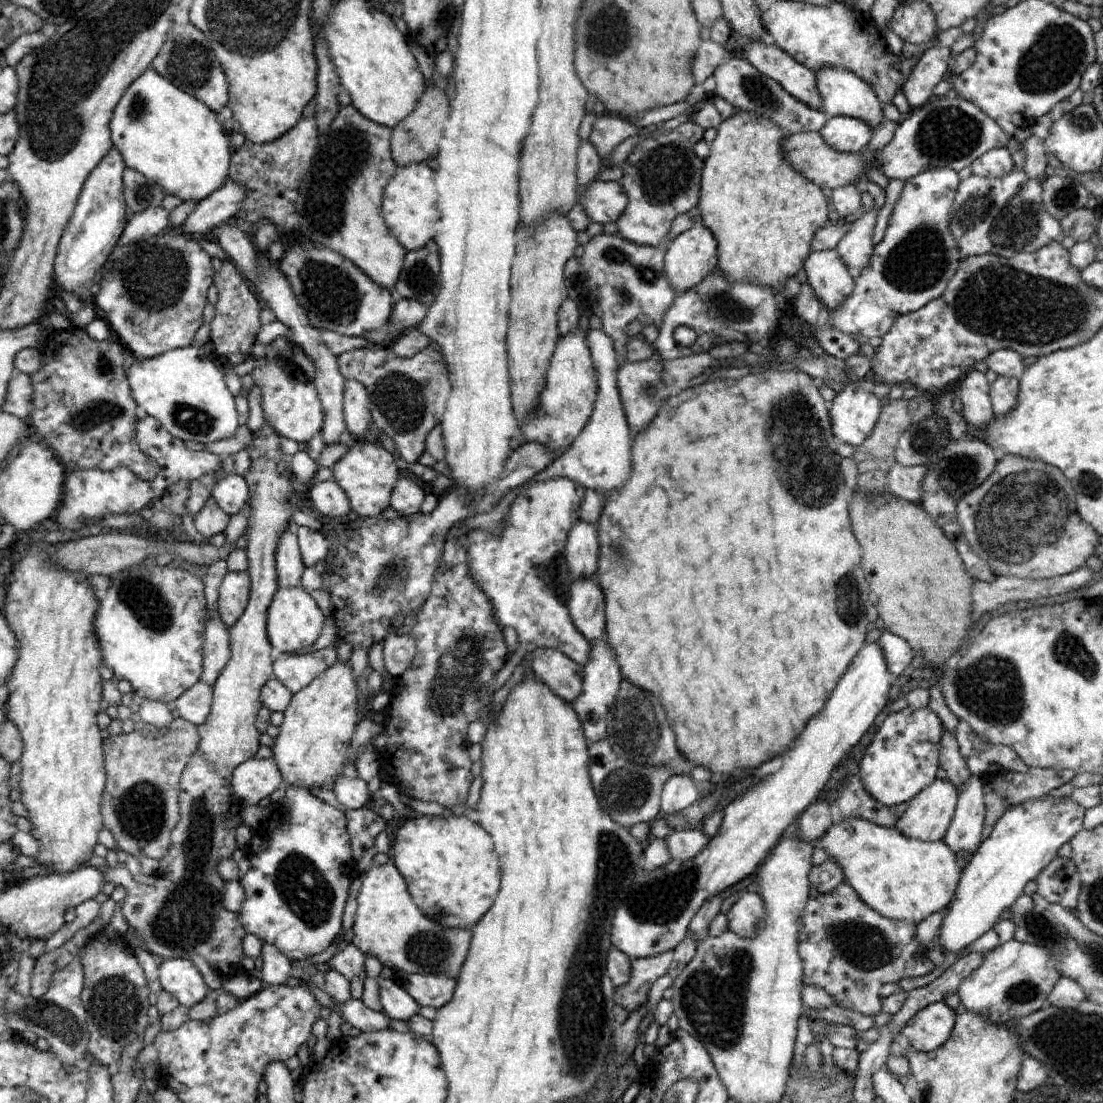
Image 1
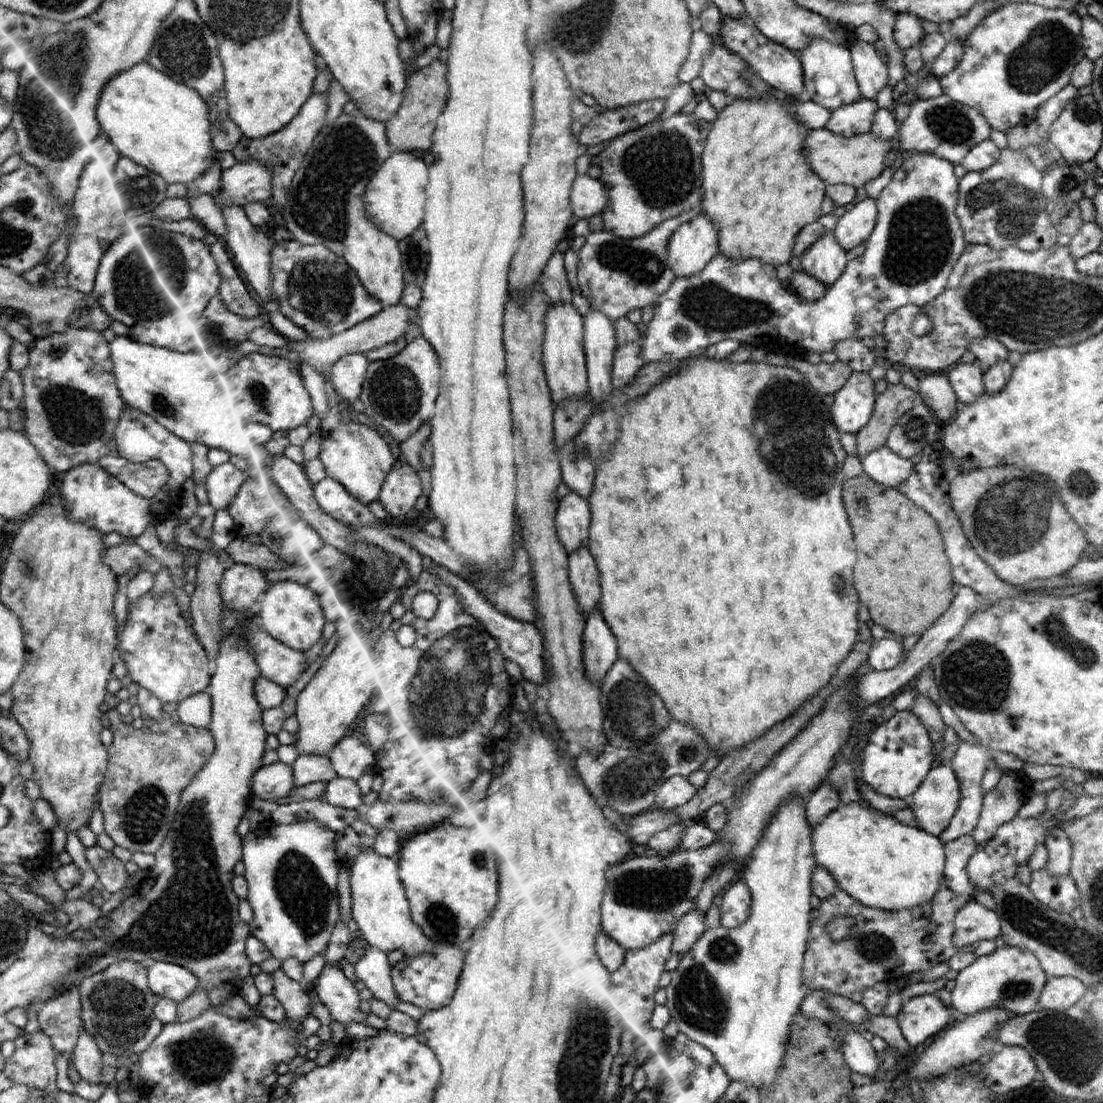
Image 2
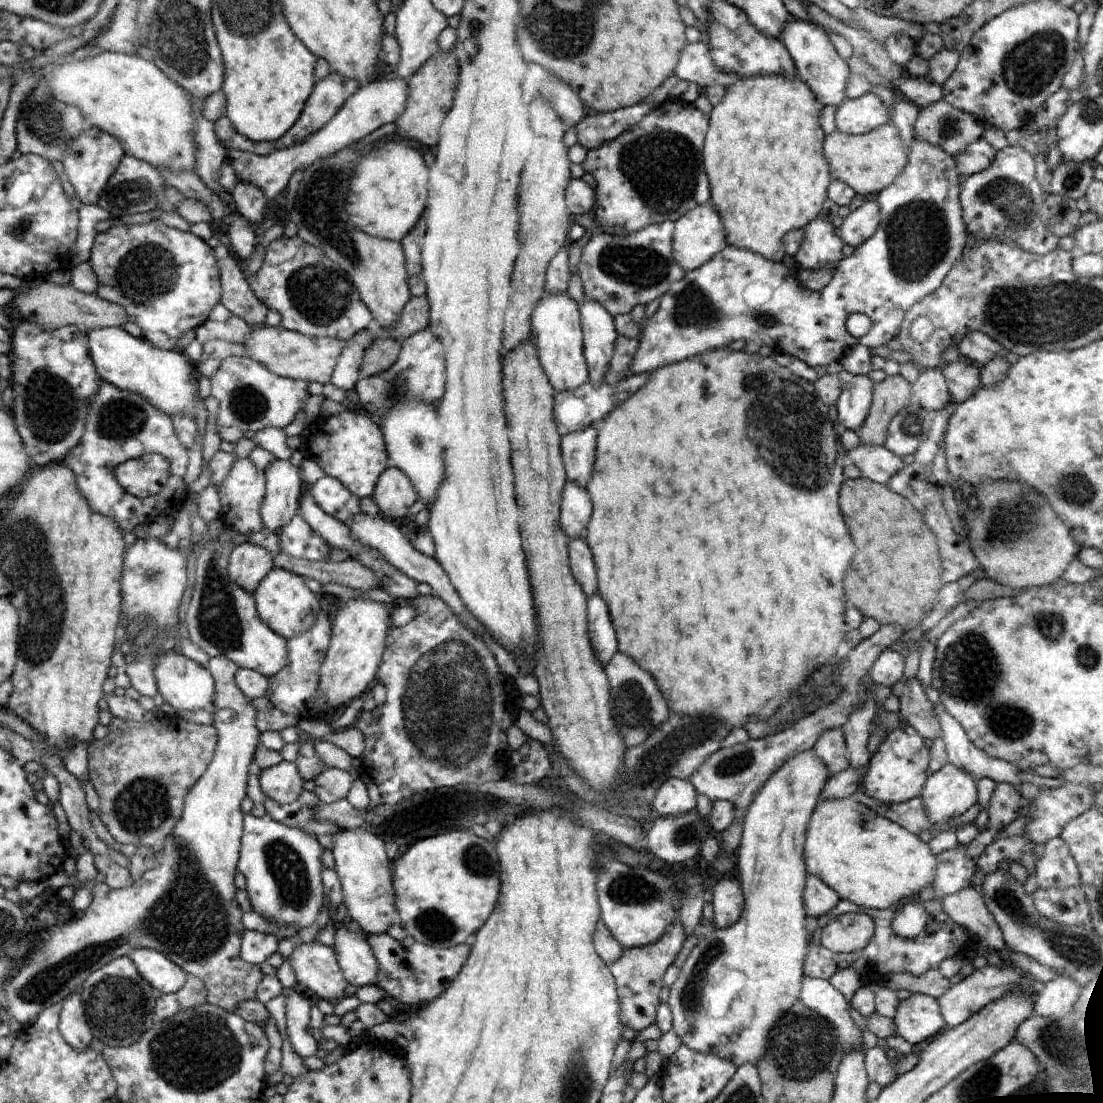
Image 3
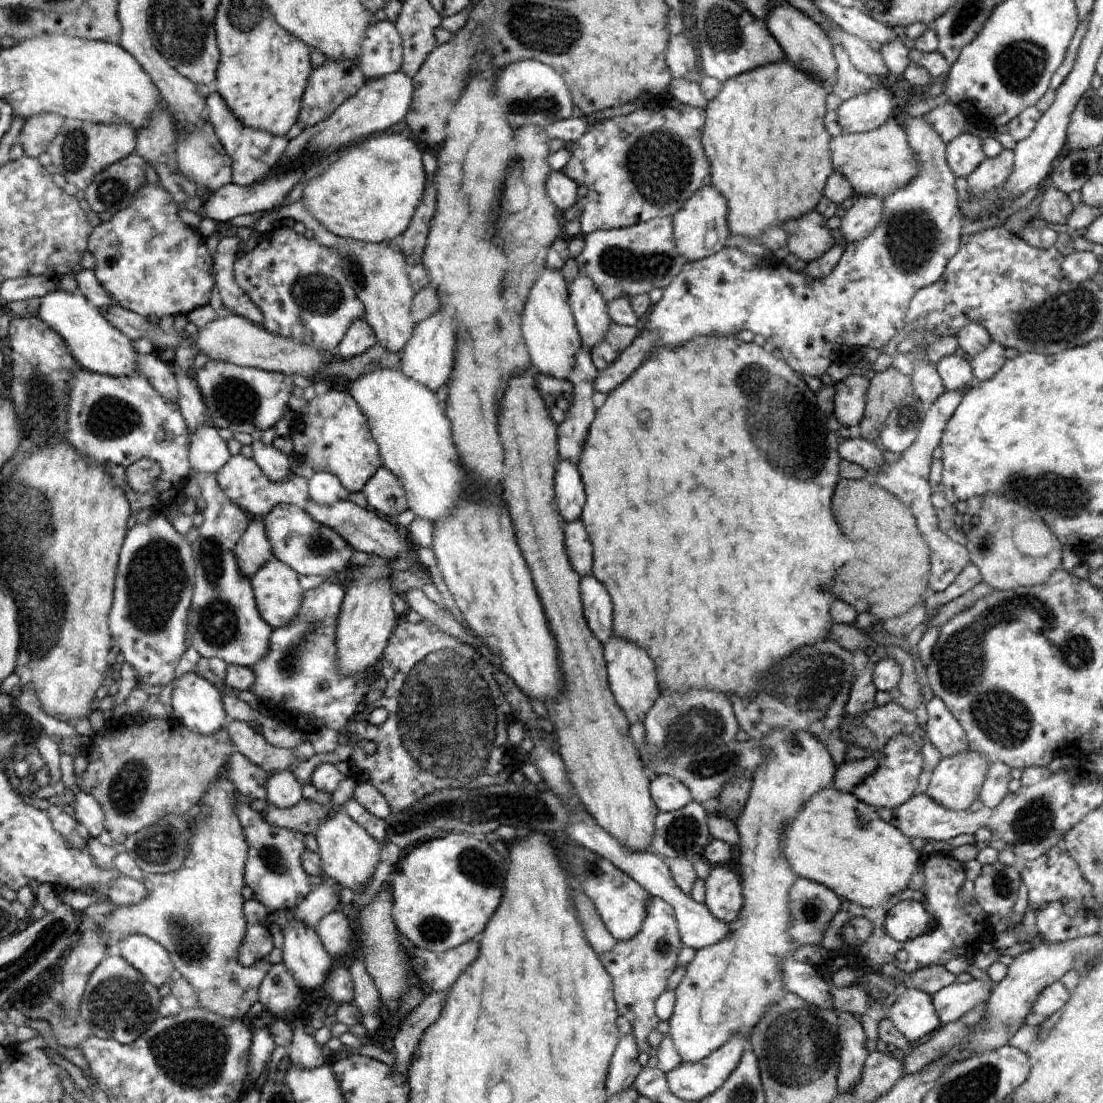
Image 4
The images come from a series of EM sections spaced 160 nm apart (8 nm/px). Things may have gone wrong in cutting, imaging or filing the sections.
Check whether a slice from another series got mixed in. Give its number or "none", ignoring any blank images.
none

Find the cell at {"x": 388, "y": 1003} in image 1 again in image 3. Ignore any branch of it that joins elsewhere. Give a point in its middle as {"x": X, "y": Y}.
{"x": 358, "y": 963}

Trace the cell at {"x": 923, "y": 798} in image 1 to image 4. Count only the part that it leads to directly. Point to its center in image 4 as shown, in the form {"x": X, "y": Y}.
{"x": 955, "y": 784}

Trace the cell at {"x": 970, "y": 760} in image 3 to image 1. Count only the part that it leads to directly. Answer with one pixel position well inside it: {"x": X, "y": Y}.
{"x": 966, "y": 833}

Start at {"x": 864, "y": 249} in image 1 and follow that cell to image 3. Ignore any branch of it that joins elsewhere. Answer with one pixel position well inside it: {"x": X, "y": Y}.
{"x": 858, "y": 228}

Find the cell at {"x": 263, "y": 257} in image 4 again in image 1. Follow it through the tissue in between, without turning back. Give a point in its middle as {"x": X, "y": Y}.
{"x": 338, "y": 297}

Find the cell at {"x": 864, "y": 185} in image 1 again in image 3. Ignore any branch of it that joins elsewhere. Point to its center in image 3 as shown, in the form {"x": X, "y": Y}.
{"x": 940, "y": 124}

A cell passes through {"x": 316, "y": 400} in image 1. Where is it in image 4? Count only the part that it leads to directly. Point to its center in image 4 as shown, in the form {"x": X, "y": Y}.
{"x": 245, "y": 399}

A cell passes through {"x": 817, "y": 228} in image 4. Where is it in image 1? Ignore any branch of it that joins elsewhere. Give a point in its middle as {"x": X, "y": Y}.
{"x": 827, "y": 272}

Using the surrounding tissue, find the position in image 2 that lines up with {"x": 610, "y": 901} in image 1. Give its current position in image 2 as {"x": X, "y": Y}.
{"x": 608, "y": 898}

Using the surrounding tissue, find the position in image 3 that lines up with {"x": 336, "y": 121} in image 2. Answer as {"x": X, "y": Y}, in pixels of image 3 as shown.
{"x": 338, "y": 124}

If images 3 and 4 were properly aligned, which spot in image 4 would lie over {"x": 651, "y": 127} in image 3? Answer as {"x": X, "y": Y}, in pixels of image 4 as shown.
{"x": 651, "y": 127}

